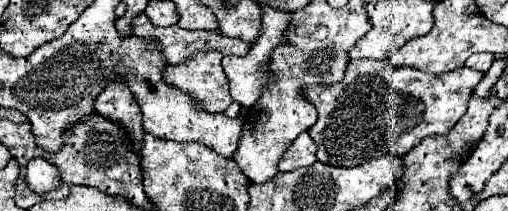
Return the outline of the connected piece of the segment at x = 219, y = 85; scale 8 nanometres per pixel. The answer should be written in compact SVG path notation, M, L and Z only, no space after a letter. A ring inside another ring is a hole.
M217 50L193 54L181 64L165 66L165 82L189 92L205 110L223 112L233 100L229 96L229 80L221 68L223 54Z

